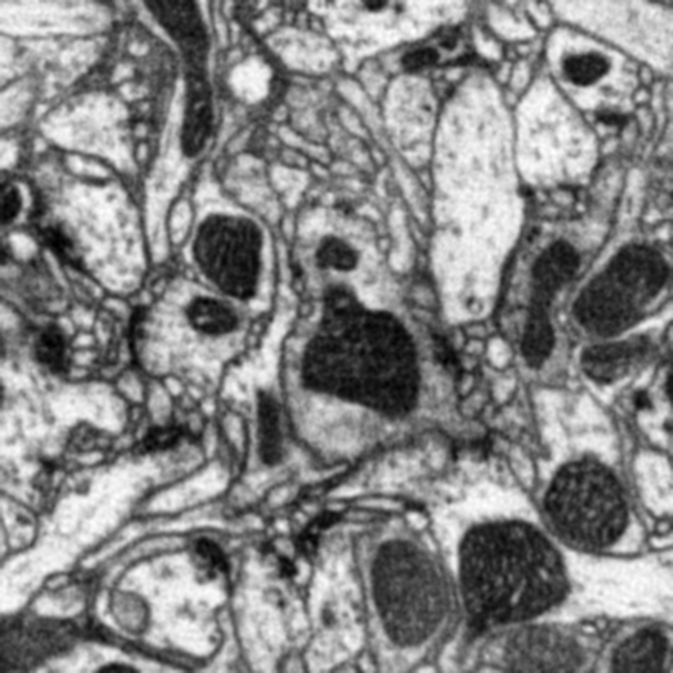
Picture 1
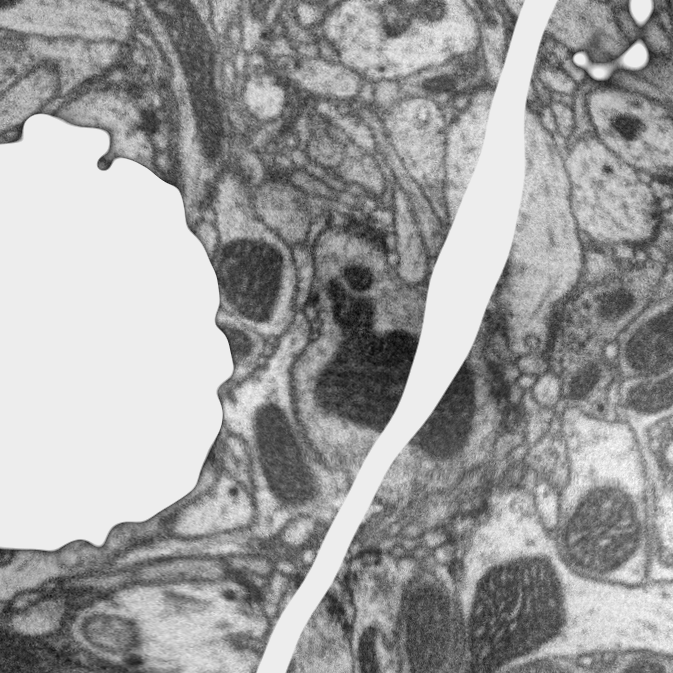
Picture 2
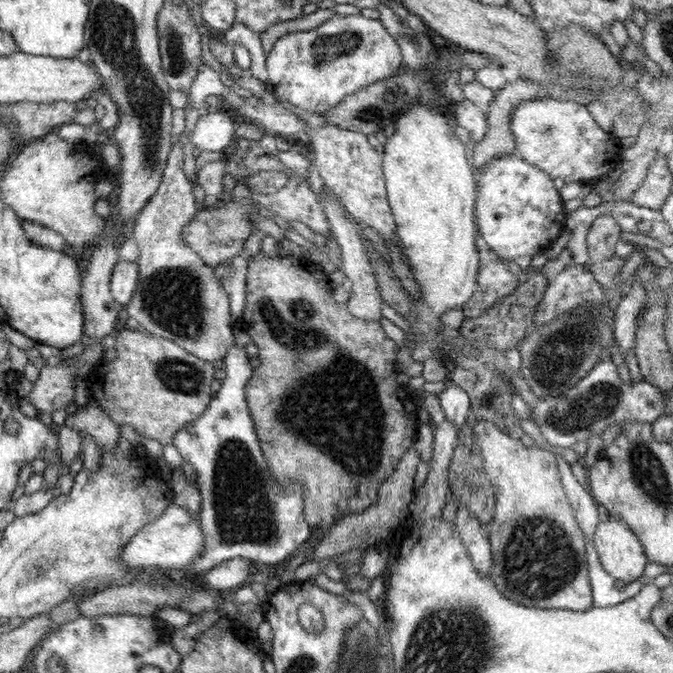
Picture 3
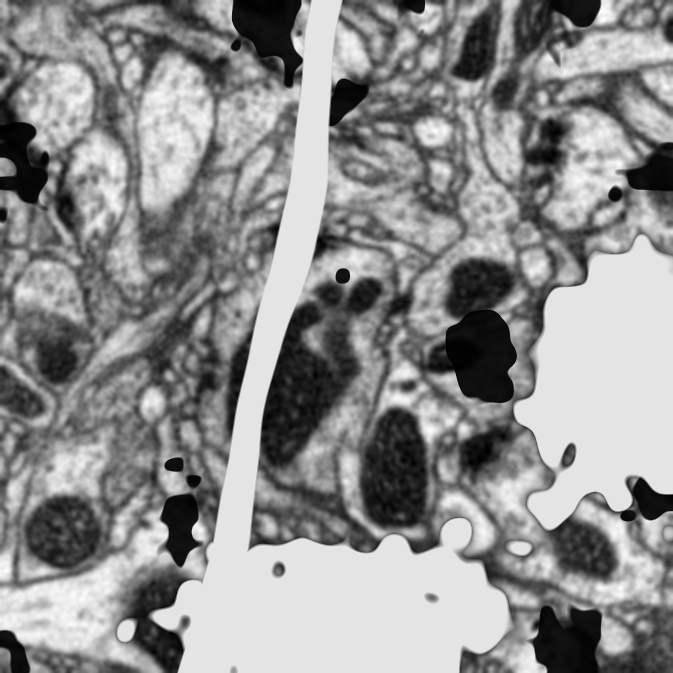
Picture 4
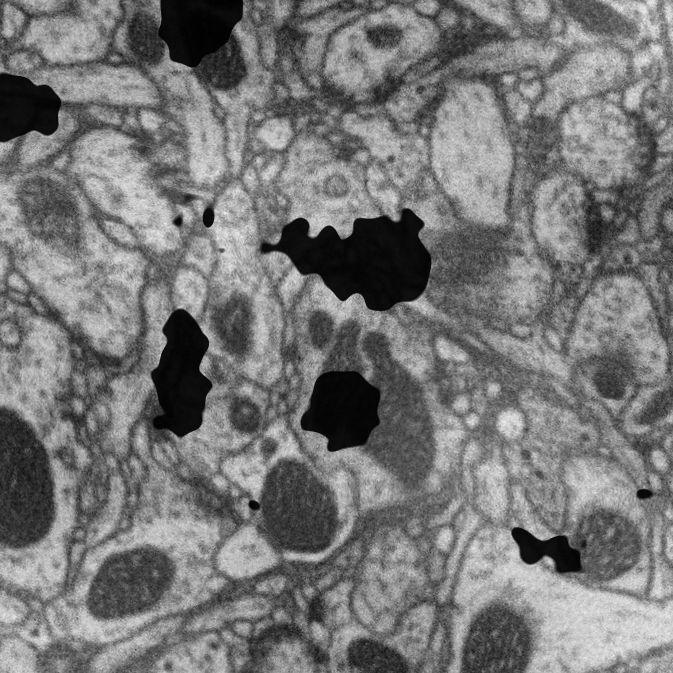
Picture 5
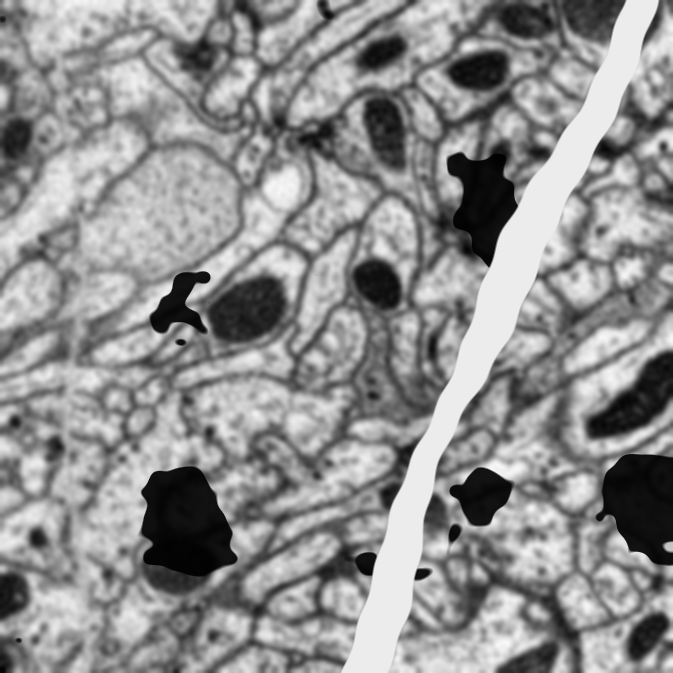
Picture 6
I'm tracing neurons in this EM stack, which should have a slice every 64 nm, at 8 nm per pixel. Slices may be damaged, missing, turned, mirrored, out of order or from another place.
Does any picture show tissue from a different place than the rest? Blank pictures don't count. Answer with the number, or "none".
6

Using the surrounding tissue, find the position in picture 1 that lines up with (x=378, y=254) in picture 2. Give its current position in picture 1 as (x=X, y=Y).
(x=366, y=236)

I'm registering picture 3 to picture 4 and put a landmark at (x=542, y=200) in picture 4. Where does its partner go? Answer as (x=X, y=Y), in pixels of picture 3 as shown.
(x=112, y=219)

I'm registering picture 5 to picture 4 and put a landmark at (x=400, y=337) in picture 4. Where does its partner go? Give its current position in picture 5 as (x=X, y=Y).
(x=285, y=390)

